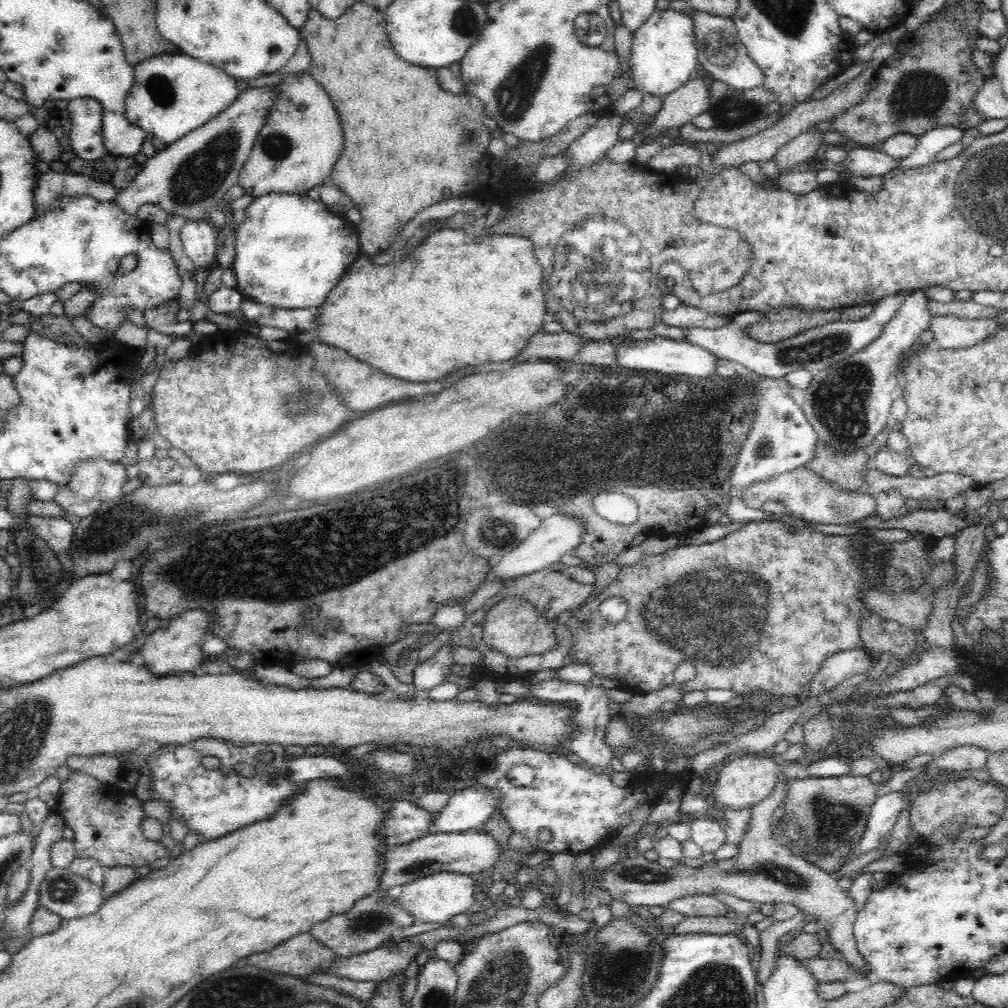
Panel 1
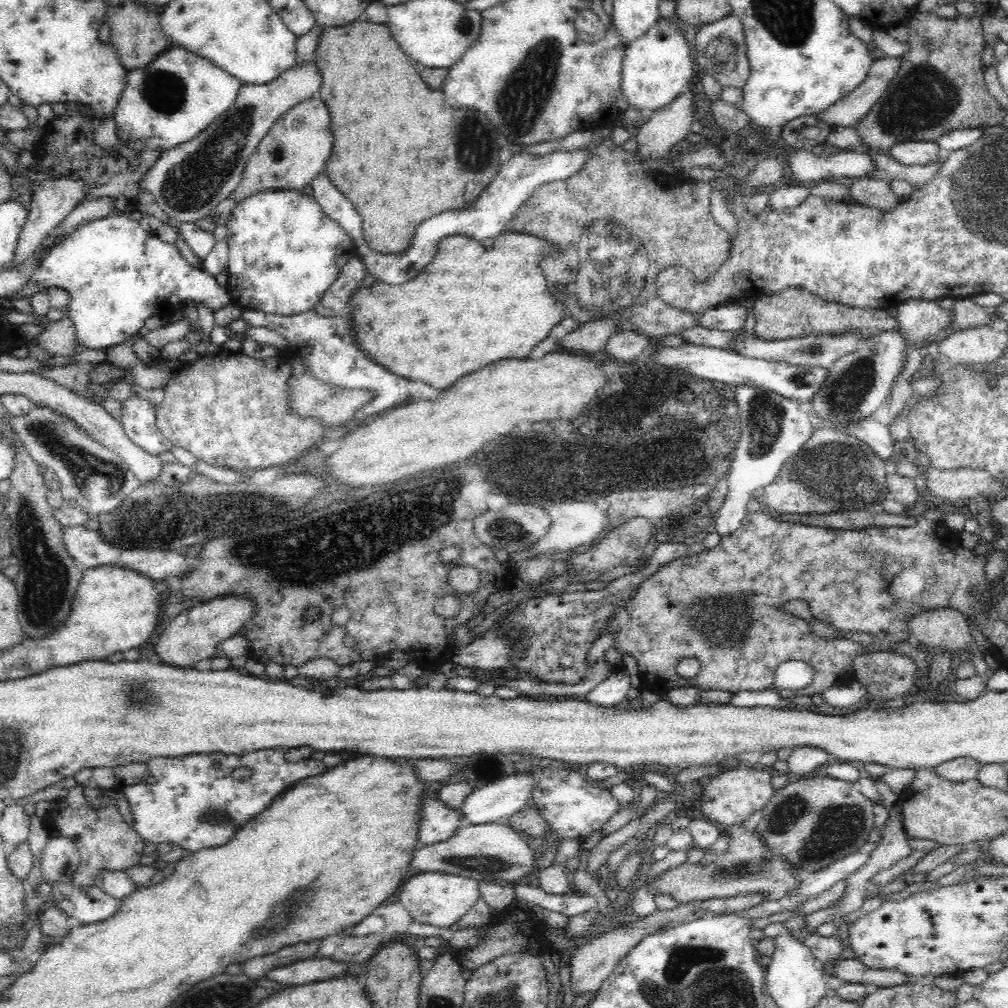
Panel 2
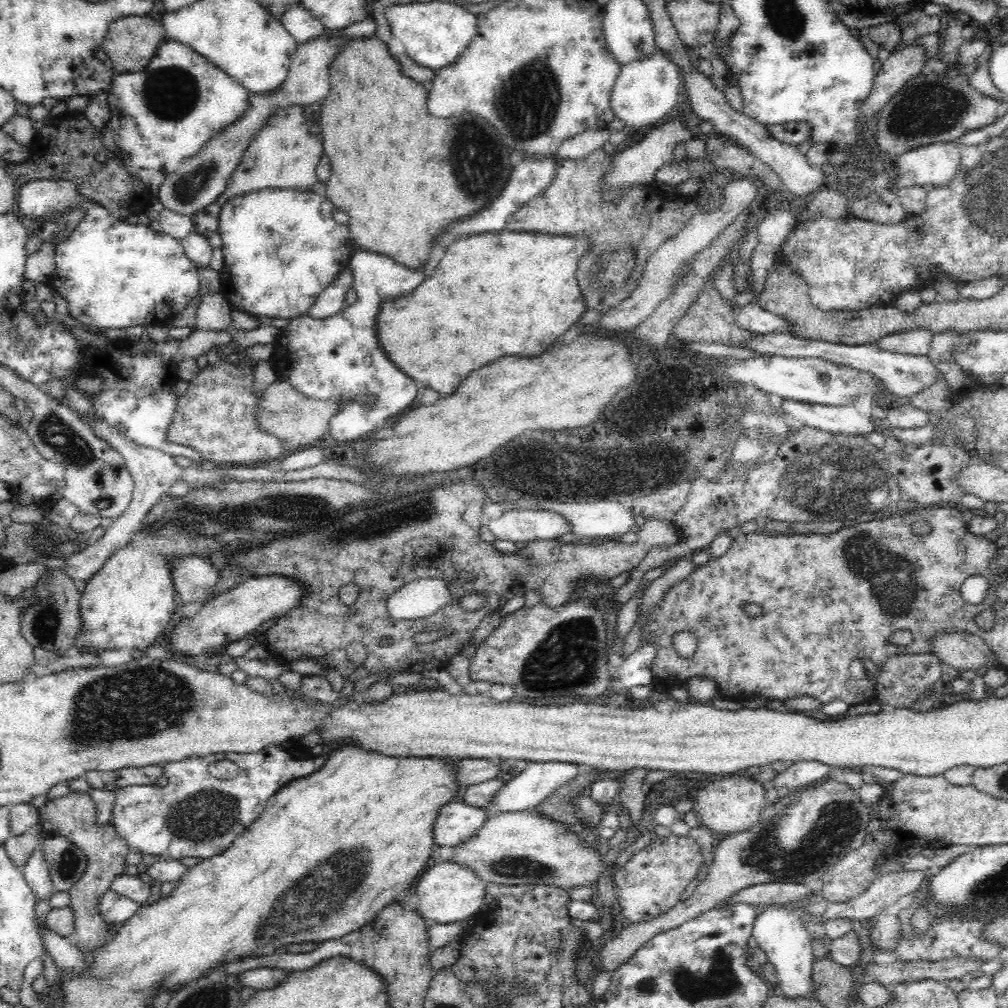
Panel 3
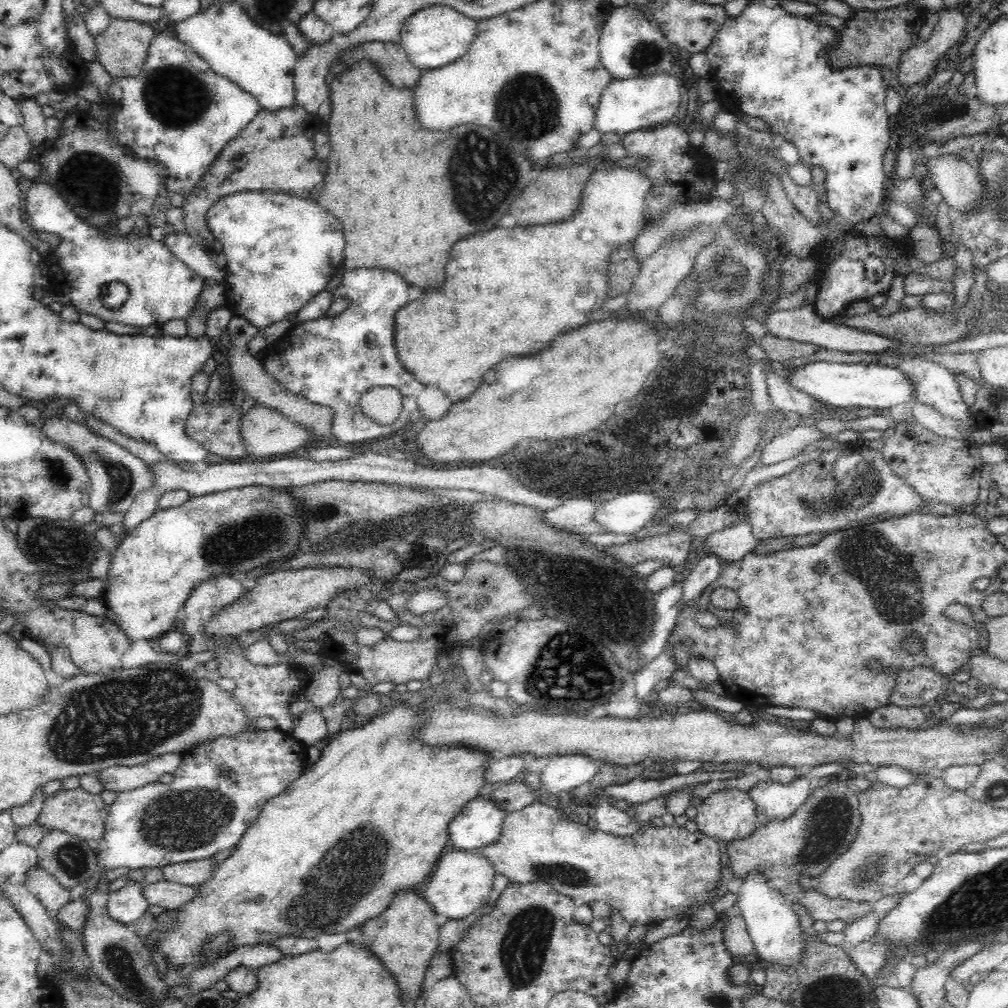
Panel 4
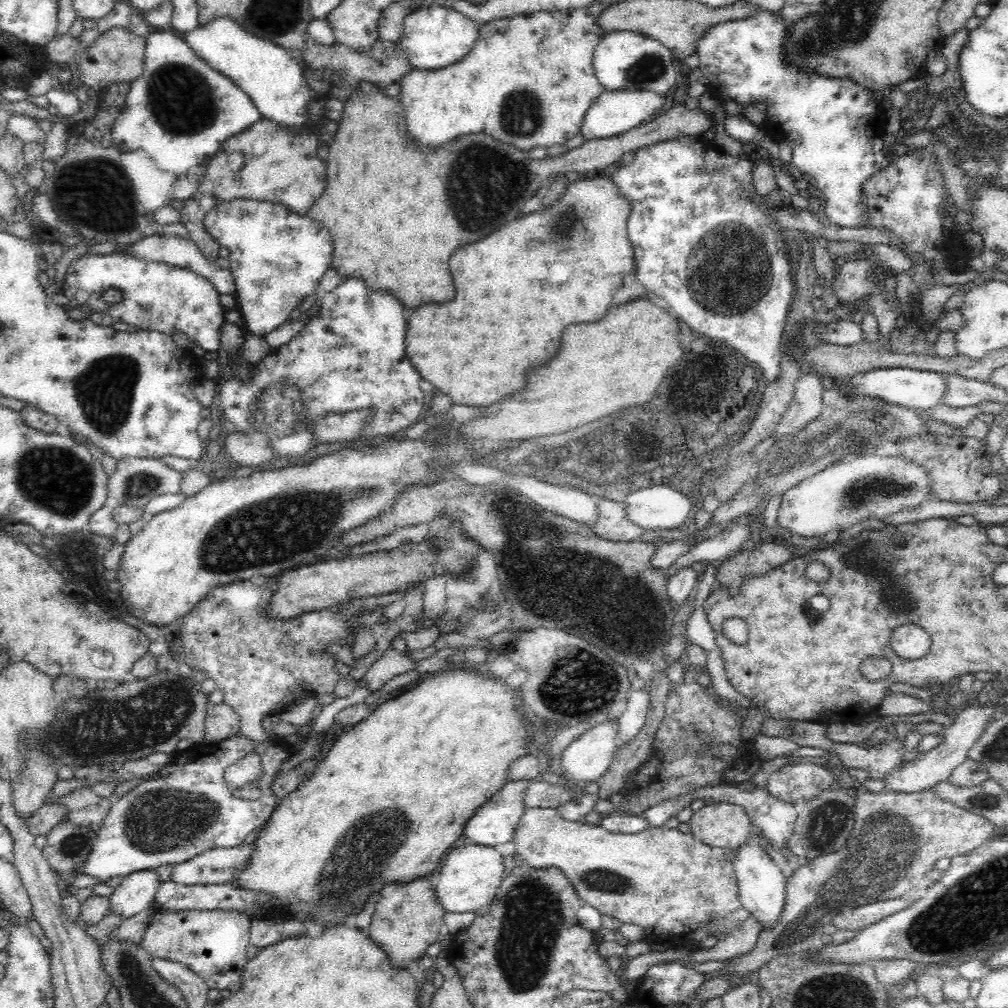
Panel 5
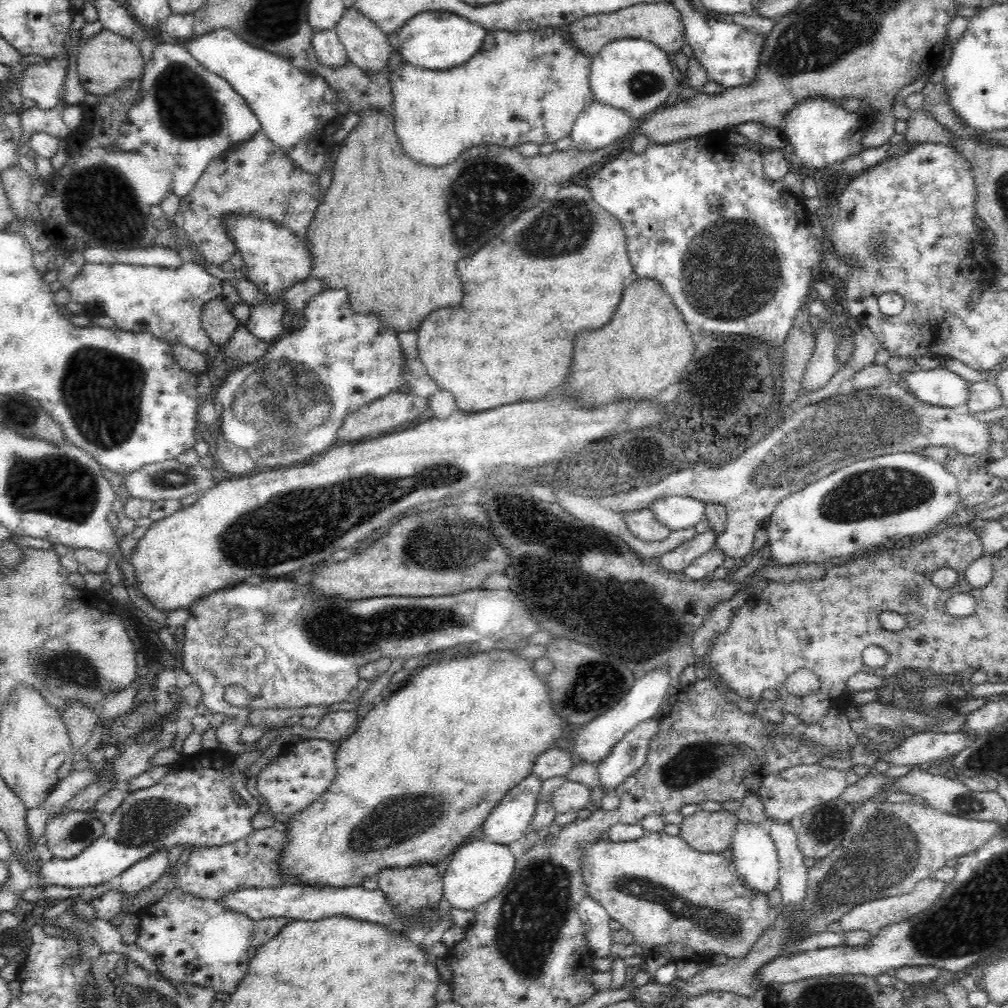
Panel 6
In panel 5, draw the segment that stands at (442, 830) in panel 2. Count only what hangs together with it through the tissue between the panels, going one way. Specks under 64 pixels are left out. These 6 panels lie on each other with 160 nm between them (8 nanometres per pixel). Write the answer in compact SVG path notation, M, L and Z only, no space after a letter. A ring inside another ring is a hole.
M528 780L510 781L502 790L489 798L488 802L485 802L465 824L464 834L468 841L472 840L476 845L494 848L513 841L518 823L527 809L525 792L532 783Z

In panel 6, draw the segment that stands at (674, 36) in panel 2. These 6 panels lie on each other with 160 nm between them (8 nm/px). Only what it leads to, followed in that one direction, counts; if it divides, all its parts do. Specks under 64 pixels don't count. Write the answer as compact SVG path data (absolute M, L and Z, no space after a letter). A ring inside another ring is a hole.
M594 101L576 117L569 137L576 149L592 152L622 140L635 126L628 113Z

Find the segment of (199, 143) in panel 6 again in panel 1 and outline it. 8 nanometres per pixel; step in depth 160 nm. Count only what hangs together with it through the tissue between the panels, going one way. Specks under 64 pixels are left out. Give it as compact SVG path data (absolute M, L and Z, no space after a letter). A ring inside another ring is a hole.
M160 54L143 60L135 66L135 81L124 104L124 116L131 126L140 127L155 143L167 146L204 126L217 114L228 108L239 94L238 80L214 65L192 58L187 54Z

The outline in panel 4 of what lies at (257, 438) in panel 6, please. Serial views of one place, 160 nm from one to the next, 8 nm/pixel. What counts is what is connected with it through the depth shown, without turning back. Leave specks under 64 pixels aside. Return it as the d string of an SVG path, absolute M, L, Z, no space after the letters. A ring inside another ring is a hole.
M359 269L341 272L337 280L331 286L333 300L342 297L348 299L348 306L334 317L320 317L315 321L299 323L288 332L279 337L270 347L262 360L266 373L276 382L285 386L288 391L307 398L312 404L328 406L334 411L332 440L342 442L364 442L370 438L378 438L390 432L396 432L404 428L406 424L411 426L410 415L418 410L419 394L424 384L418 382L408 374L403 364L398 359L398 353L394 344L394 316L396 312L408 302L408 284L402 277L396 276L388 269ZM374 387L394 387L402 393L403 407L399 417L391 425L379 425L364 414L361 409L360 397Z

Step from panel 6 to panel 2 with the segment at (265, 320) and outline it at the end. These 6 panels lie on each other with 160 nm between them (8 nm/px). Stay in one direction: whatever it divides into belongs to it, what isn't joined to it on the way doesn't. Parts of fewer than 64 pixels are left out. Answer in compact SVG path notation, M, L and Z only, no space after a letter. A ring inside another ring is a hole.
M297 190L262 191L240 201L225 223L228 229L227 292L231 303L269 315L300 314L313 310L338 276L342 266L356 256L352 240L312 196Z

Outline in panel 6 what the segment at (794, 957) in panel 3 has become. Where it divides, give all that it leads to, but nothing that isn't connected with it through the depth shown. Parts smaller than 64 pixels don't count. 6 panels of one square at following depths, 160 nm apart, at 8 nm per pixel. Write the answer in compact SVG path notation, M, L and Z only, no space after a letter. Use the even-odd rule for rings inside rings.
M738 819L736 828L732 832L732 860L737 873L745 880L748 888L759 890L760 892L770 892L774 886L778 885L779 857L776 846L772 841L769 831L762 823L741 821Z

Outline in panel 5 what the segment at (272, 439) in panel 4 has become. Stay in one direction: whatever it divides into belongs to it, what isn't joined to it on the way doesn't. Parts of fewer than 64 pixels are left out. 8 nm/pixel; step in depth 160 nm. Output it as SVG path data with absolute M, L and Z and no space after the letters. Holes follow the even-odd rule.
M260 429L228 434L224 440L224 450L230 460L234 460L242 469L255 469L252 466L260 466L262 462L273 458L266 432Z

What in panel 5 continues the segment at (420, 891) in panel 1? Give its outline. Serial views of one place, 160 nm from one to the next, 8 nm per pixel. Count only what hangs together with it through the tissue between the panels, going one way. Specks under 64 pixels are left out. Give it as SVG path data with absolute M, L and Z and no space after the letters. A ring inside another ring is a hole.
M465 845L452 850L440 868L440 880L435 886L436 896L445 912L472 912L489 905L504 876L503 856L494 847Z

